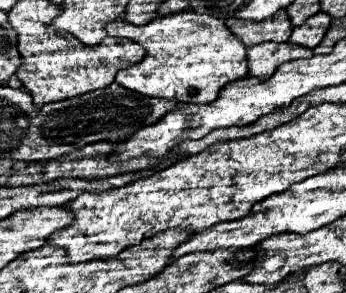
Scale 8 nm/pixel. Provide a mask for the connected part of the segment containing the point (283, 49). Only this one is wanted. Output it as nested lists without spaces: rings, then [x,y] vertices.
[[[260,43],[248,49],[248,69],[250,75],[268,79],[282,63],[302,57],[312,57],[314,51],[294,43]]]

